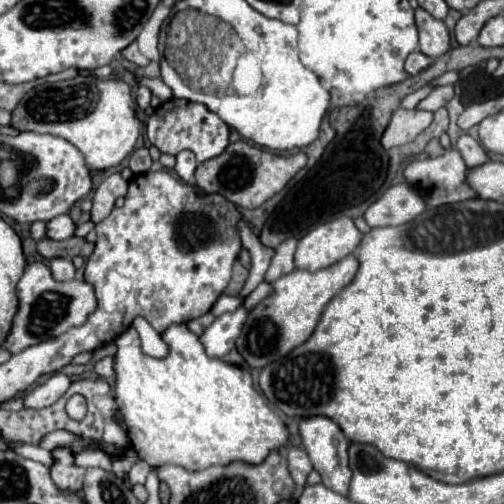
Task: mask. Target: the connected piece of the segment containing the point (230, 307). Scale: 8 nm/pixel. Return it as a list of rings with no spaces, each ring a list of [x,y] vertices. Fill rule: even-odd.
[[[222,294],[218,300],[216,300],[216,304],[212,306],[212,314],[214,316],[222,316],[224,312],[234,312],[234,310],[238,310],[240,306],[242,306],[242,302],[244,302],[244,298],[242,296],[228,296],[228,294]]]

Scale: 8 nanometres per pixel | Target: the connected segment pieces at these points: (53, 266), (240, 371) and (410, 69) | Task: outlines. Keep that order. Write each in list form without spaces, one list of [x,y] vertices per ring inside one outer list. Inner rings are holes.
[[[54,258],[50,260],[50,270],[56,280],[72,280],[76,276],[76,268],[70,258]]]
[[[184,324],[170,326],[162,338],[170,346],[170,354],[162,360],[142,354],[140,338],[134,328],[116,338],[118,352],[114,356],[116,388],[114,396],[126,420],[128,436],[140,458],[152,468],[176,464],[186,470],[204,470],[208,466],[228,466],[232,462],[262,464],[270,452],[282,450],[290,444],[290,434],[284,420],[252,386],[252,376],[246,368],[228,364],[220,358],[208,358],[198,336]]]
[[[414,50],[414,52],[406,58],[406,62],[404,62],[404,70],[406,70],[408,74],[418,74],[418,72],[424,70],[428,64],[430,64],[430,58],[424,56],[422,52]]]

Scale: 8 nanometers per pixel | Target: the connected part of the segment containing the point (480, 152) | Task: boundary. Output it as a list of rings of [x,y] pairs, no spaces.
[[[468,134],[460,136],[460,140],[456,142],[456,148],[460,150],[464,162],[468,168],[474,168],[474,166],[482,166],[482,162],[488,162],[488,156],[486,156],[486,150],[480,146],[480,142],[476,142],[474,138],[470,138]]]

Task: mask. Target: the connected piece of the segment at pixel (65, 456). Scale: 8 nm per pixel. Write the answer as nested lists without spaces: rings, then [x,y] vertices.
[[[68,446],[54,448],[52,458],[54,458],[54,464],[50,468],[50,474],[52,474],[56,488],[62,490],[62,492],[66,492],[66,490],[68,492],[80,492],[86,468],[76,466],[74,450],[68,448]]]

